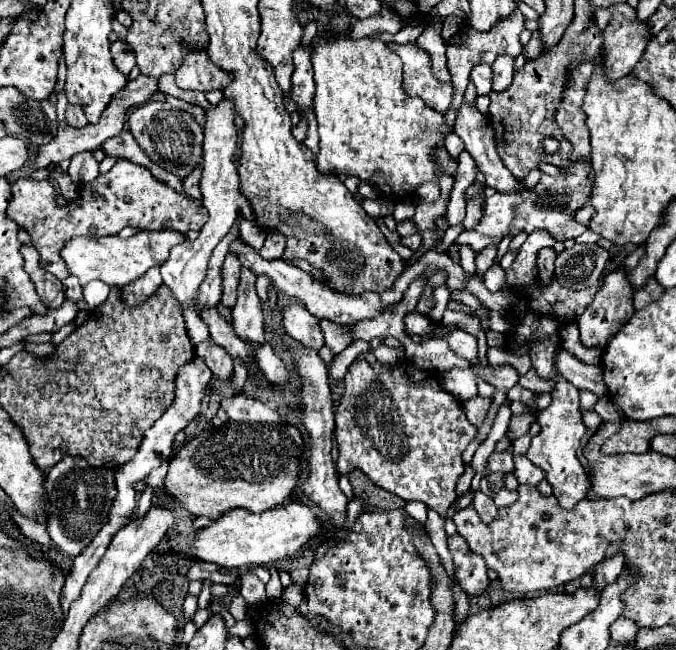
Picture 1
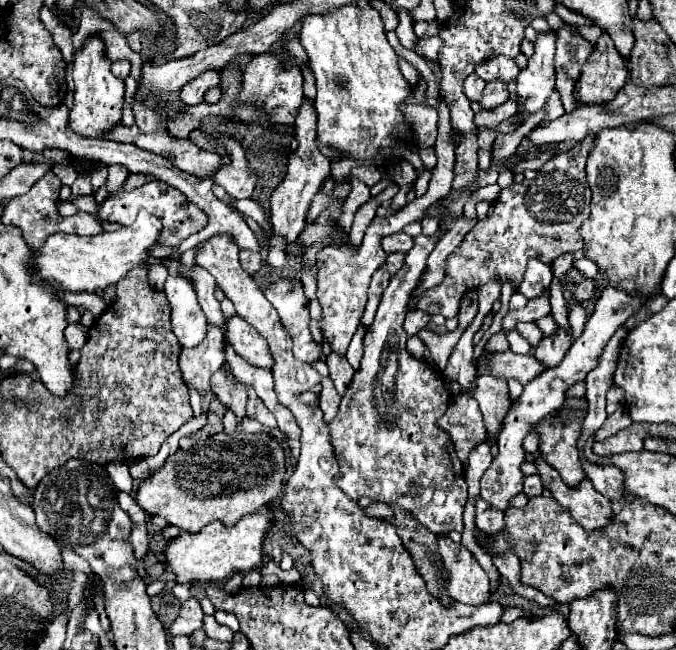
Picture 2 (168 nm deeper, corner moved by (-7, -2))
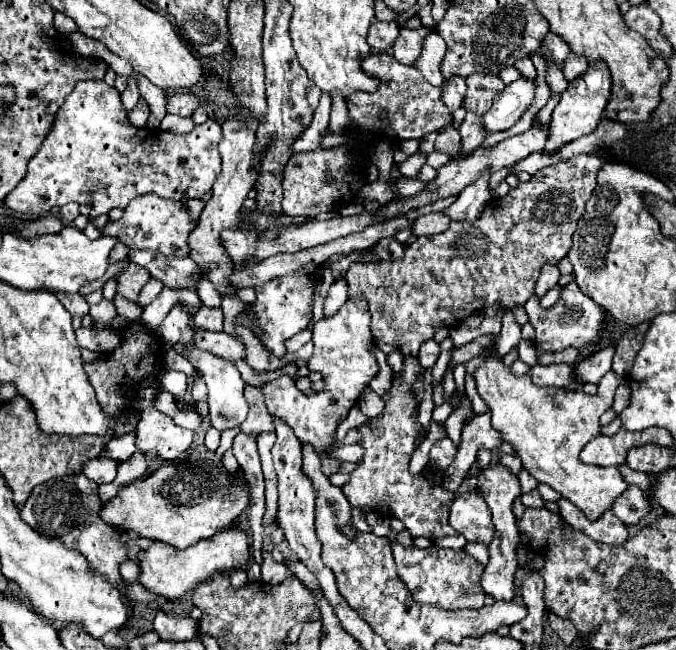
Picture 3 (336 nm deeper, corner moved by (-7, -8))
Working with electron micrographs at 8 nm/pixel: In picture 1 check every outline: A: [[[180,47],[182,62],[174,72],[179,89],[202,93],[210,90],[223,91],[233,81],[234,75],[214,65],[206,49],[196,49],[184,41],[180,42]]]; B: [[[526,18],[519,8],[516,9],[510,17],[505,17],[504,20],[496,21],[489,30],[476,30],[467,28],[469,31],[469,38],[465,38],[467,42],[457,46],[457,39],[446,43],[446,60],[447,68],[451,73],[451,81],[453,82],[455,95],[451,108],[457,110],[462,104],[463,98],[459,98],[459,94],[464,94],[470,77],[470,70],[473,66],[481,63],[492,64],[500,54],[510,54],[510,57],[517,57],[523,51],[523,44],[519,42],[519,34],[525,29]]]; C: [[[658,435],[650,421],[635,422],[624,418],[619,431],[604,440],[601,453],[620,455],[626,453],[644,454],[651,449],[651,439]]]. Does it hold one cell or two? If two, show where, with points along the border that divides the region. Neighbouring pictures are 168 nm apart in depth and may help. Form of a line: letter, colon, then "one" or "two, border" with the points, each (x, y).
A: one
B: one
C: one

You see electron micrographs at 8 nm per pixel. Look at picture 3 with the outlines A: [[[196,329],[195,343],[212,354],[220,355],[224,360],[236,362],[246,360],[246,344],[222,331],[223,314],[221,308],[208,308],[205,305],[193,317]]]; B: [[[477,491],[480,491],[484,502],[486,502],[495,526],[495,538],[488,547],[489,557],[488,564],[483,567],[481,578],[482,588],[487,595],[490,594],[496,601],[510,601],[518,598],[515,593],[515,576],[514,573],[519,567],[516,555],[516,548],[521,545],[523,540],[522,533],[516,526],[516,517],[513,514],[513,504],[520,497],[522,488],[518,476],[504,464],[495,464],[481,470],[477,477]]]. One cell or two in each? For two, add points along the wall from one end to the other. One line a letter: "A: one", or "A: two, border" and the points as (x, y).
A: two, border (195, 327), (197, 326), (209, 331), (223, 331)
B: one

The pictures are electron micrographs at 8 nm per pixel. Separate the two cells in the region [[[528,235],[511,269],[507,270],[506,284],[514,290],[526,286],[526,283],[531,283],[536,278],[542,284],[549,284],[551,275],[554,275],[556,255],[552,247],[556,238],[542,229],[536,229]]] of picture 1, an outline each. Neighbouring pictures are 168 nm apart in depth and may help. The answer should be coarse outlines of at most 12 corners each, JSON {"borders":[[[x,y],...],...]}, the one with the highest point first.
{"borders":[[[545,230],[528,234],[507,270],[514,290],[538,277],[536,254],[553,247],[556,238]],[[552,247],[536,254],[538,280],[549,284],[556,255]]]}

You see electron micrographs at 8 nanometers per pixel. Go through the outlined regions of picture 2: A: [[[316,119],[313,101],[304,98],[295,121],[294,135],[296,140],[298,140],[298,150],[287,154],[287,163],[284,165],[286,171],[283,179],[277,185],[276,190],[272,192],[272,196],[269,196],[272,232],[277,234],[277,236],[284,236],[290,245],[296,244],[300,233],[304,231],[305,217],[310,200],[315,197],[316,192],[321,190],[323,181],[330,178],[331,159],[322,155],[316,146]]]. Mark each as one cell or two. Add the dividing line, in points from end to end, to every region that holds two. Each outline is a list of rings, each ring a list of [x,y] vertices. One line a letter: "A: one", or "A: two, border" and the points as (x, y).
A: one

